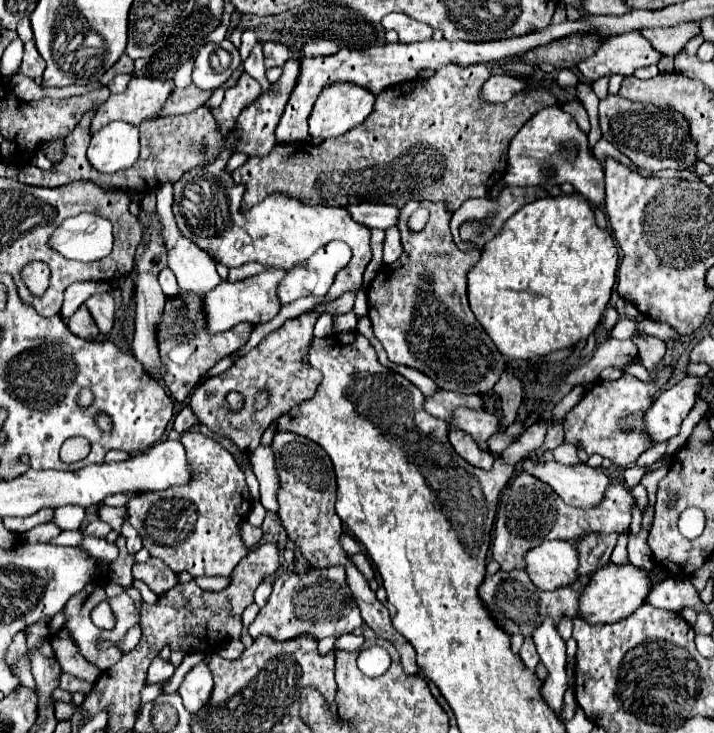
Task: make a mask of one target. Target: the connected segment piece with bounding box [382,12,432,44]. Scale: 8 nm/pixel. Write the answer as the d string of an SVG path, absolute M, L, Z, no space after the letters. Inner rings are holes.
M388 14L382 18L382 26L386 30L398 30L402 43L411 44L417 41L430 40L432 38L432 28L426 26L426 23L412 20L406 14ZM428 32L428 38L426 38Z

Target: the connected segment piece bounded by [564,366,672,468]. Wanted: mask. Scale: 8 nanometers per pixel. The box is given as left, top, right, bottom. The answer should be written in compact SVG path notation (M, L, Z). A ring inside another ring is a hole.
M664 366L652 374L652 382L642 382L626 374L622 374L622 378L614 382L598 380L564 416L564 442L582 448L588 456L600 454L602 458L608 458L614 466L630 468L644 450L654 446L644 426L644 414L652 406L654 396L668 384L670 376L672 366Z

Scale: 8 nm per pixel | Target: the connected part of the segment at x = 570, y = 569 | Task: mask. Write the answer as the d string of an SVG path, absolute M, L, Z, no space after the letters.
M544 540L540 546L528 550L522 560L532 584L542 590L564 588L578 578L576 548L562 540Z

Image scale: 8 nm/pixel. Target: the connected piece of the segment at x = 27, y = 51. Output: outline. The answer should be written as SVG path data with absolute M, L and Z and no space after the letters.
M34 40L24 42L24 58L22 58L20 74L28 76L28 78L38 78L38 76L42 76L44 68L46 68L46 62L42 60L42 56L38 56Z

